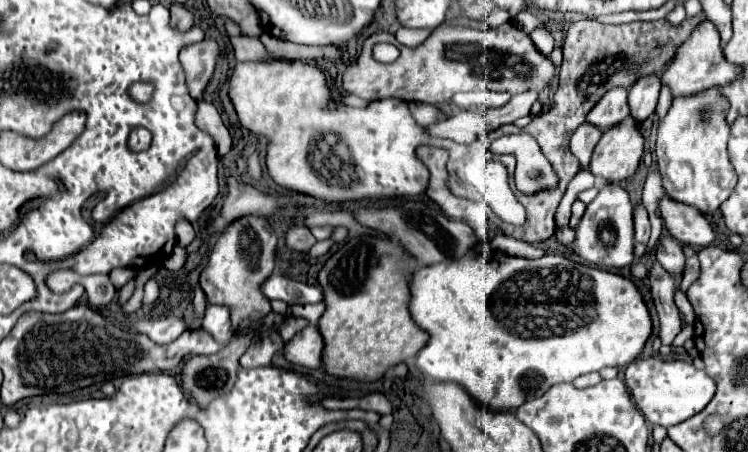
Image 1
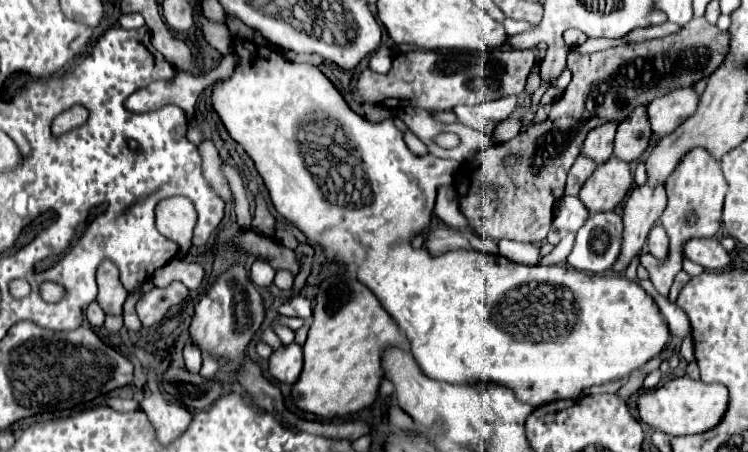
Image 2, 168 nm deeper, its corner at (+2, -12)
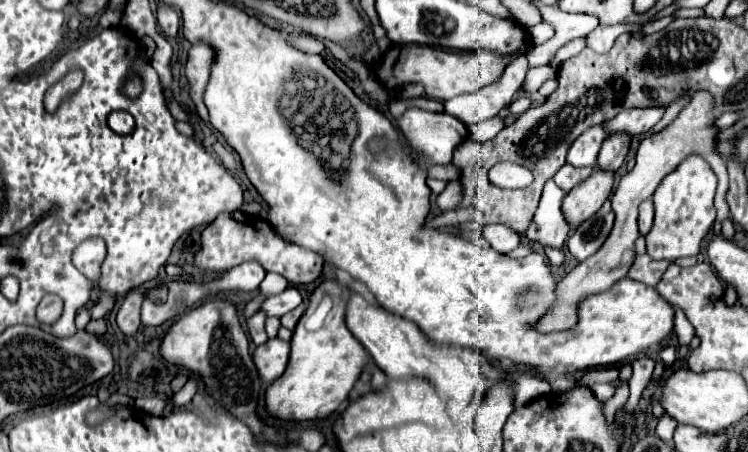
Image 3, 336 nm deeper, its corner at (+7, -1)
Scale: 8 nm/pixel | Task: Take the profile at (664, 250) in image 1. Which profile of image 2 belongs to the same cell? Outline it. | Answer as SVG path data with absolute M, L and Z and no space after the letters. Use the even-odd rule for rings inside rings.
M659 222L651 228L651 232L649 232L649 236L647 236L647 248L649 248L649 252L651 252L655 258L659 258L659 260L667 256L669 238L667 238L667 234L665 234L665 230L663 230L663 226L661 226Z

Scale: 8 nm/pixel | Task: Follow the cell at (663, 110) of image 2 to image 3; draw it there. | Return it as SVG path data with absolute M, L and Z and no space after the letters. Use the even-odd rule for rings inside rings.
M626 109L620 111L612 121L606 121L606 131L624 131L630 133L632 137L650 133L652 127L662 119L666 109Z

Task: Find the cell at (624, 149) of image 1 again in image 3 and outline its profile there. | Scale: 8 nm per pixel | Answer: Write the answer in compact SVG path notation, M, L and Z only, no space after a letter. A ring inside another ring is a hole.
M594 169L592 175L576 185L562 203L562 213L572 229L576 229L582 221L592 217L604 201L610 197L614 187L614 171Z

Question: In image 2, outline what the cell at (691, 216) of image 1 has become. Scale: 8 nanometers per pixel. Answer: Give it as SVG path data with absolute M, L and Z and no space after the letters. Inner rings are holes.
M715 238L689 240L689 244L685 244L685 258L701 264L707 270L725 270L731 266L729 252Z

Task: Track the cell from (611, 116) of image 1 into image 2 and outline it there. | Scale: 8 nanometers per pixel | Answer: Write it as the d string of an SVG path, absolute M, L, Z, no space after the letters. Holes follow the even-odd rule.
M603 124L593 128L589 132L581 154L585 158L591 158L595 164L603 164L613 156L613 136L615 136L617 124Z

